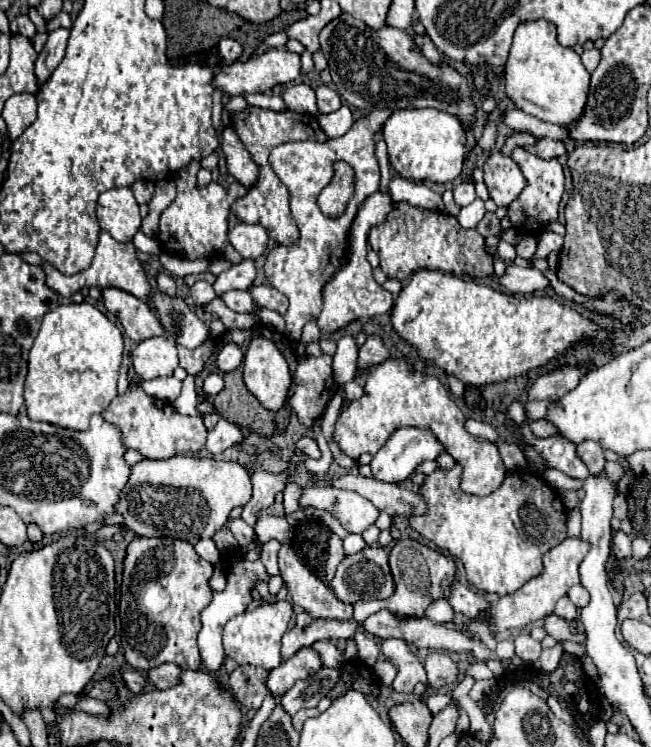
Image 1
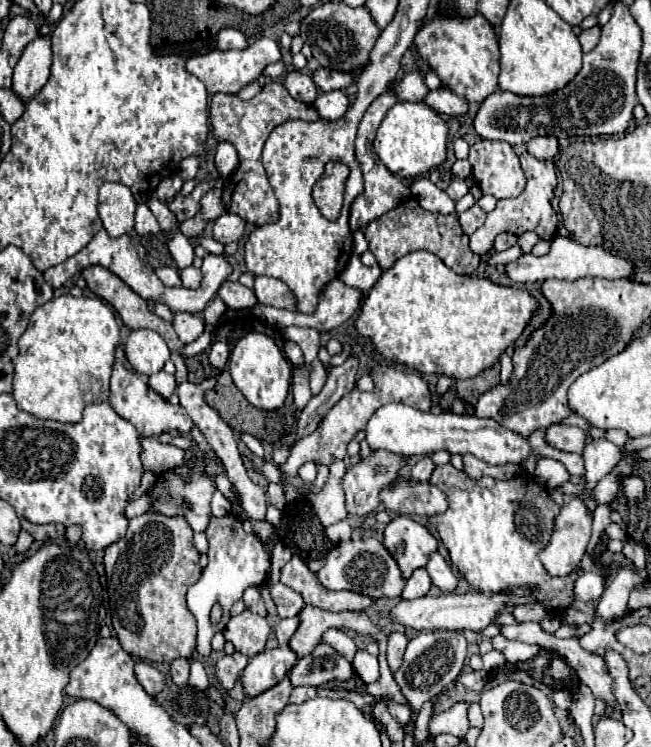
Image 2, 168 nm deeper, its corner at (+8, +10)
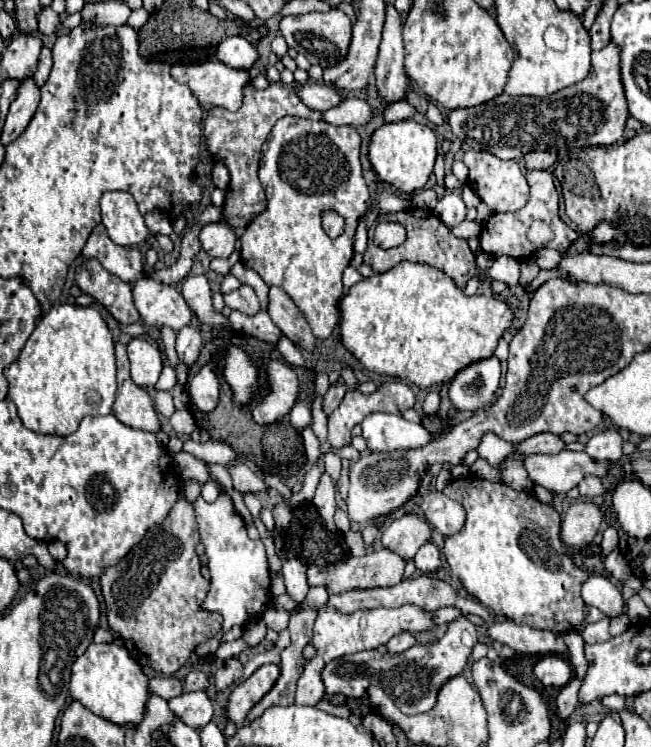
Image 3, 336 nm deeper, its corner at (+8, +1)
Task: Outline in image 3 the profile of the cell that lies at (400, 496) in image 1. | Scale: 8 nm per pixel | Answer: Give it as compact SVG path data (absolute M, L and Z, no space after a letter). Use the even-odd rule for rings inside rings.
M431 492L425 496L423 514L429 524L433 524L443 536L457 534L465 522L465 510L459 502L447 498L443 492Z

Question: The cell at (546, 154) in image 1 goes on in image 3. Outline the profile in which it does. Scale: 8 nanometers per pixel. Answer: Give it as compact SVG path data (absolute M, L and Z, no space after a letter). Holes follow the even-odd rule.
M533 151L525 156L525 168L549 170L557 161L557 154L549 151Z

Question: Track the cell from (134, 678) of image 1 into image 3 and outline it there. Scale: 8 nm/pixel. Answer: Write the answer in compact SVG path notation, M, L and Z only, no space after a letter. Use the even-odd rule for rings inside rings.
M161 676L161 678L151 678L149 680L149 692L159 694L161 698L169 700L175 696L183 694L183 682L175 676Z

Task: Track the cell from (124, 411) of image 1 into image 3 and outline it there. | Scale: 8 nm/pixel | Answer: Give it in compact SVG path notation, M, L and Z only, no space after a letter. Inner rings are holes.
M115 342L115 358L117 358L117 400L113 406L113 414L131 428L159 432L161 424L153 400L143 388L139 388L131 380L127 350L121 342Z

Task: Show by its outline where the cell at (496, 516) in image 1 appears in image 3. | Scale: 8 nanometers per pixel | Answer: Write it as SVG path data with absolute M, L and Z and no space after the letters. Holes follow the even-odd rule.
M483 478L475 480L455 480L445 490L445 496L455 498L467 510L467 522L463 530L455 536L445 538L445 558L453 574L459 576L465 590L475 596L485 608L495 614L507 616L517 624L527 624L531 628L549 630L553 634L565 634L569 630L581 630L585 618L585 602L581 598L581 584L589 578L585 570L579 570L567 556L559 540L561 516L549 506L539 502L527 492L517 492L501 482L487 482ZM557 554L557 556L555 556ZM555 556L559 562L551 562Z

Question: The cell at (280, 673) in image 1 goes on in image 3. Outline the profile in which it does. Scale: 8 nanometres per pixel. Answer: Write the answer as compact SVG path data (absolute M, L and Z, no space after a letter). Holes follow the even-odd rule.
M265 664L257 668L245 682L235 686L227 700L227 718L235 726L243 726L247 712L273 688L275 680L279 678L279 666Z

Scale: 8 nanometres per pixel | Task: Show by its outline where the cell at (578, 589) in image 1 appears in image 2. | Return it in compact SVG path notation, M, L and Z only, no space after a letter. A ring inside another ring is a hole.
M583 573L573 587L575 599L579 601L597 601L605 591L605 579L597 573Z

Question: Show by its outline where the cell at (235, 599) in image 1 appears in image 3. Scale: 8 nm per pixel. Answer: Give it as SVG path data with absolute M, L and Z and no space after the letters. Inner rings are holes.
M221 492L215 502L205 502L201 496L193 504L197 522L199 522L199 534L201 542L205 546L205 554L209 560L209 572L211 572L211 588L205 598L203 608L215 610L223 616L223 630L215 634L211 640L199 644L195 648L195 654L199 658L207 658L215 654L219 640L223 632L231 630L233 626L247 626L247 620L261 618L261 614L267 610L267 602L271 600L269 584L269 568L265 558L265 546L261 540L251 540L247 536L247 528L243 524L243 518L235 512L231 496L227 492Z

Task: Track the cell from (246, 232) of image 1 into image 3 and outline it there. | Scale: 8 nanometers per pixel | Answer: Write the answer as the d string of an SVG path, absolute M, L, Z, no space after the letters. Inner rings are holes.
M211 222L201 228L199 242L201 248L211 256L211 258L229 258L231 252L235 250L235 232L231 226L225 222Z

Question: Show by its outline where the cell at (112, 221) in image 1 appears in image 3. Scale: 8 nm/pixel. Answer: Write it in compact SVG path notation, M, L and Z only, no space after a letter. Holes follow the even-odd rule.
M105 192L101 196L101 218L109 238L119 246L137 246L149 238L149 228L129 192Z

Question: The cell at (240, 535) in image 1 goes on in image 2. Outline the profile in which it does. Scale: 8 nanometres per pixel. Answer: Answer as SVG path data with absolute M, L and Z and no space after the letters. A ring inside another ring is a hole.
M217 491L217 493L213 495L211 509L213 509L213 515L215 515L215 517L225 517L225 515L229 515L229 511L231 511L231 503L223 497L223 493Z

